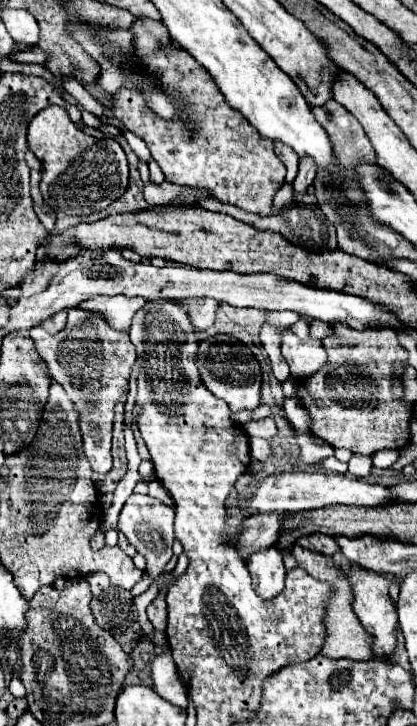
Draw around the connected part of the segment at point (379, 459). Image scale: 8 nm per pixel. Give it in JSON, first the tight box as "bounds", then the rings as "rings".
{"bounds":[372,450,398,468],"rings":[[[380,450],[372,454],[372,462],[378,468],[390,468],[398,460],[398,450]]]}

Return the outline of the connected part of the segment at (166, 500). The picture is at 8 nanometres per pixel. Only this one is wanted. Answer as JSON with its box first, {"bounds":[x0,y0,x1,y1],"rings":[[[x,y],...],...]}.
{"bounds":[148,480,174,508],"rings":[[[154,480],[154,482],[148,483],[148,494],[154,498],[159,499],[164,504],[170,506],[170,508],[174,508],[174,500],[172,500],[172,496],[168,494],[168,492],[162,488],[162,484],[158,482],[158,480]]]}

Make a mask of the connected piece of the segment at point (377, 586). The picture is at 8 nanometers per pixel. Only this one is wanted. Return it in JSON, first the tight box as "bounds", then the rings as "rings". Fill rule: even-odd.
{"bounds":[346,566,396,658],"rings":[[[362,566],[352,568],[352,572],[348,572],[346,578],[348,578],[348,582],[352,586],[352,594],[354,594],[354,602],[352,602],[354,614],[362,622],[364,630],[374,638],[372,640],[374,656],[388,658],[396,650],[396,608],[394,608],[394,600],[392,600],[392,594],[390,594],[392,586],[396,582],[386,578],[384,574],[366,570]]]}

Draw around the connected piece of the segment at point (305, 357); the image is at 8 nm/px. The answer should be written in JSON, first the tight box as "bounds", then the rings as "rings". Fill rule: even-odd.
{"bounds":[280,328,326,380],"rings":[[[290,328],[282,330],[280,348],[282,348],[282,356],[290,366],[292,376],[298,380],[308,378],[312,372],[320,370],[326,364],[326,350],[322,342],[300,340],[290,332]]]}

